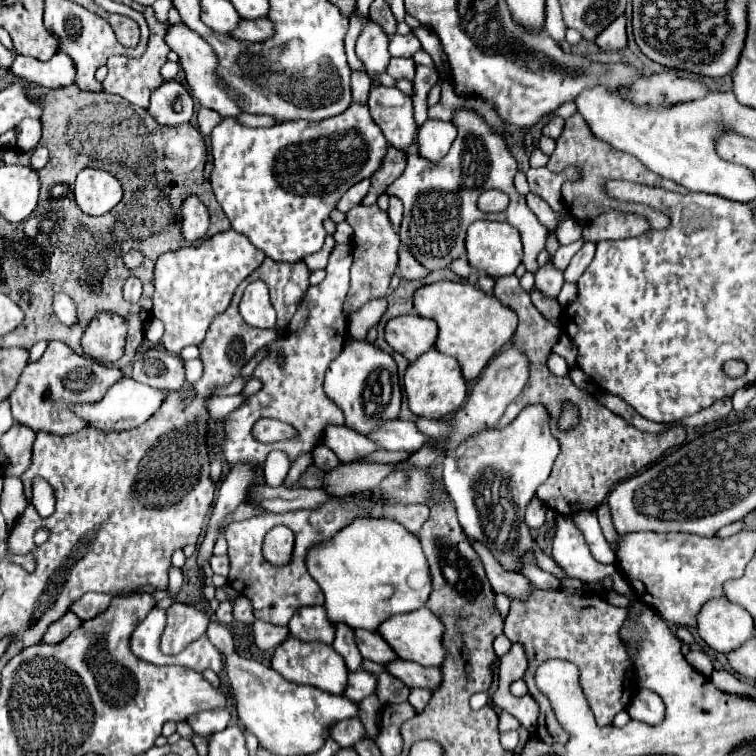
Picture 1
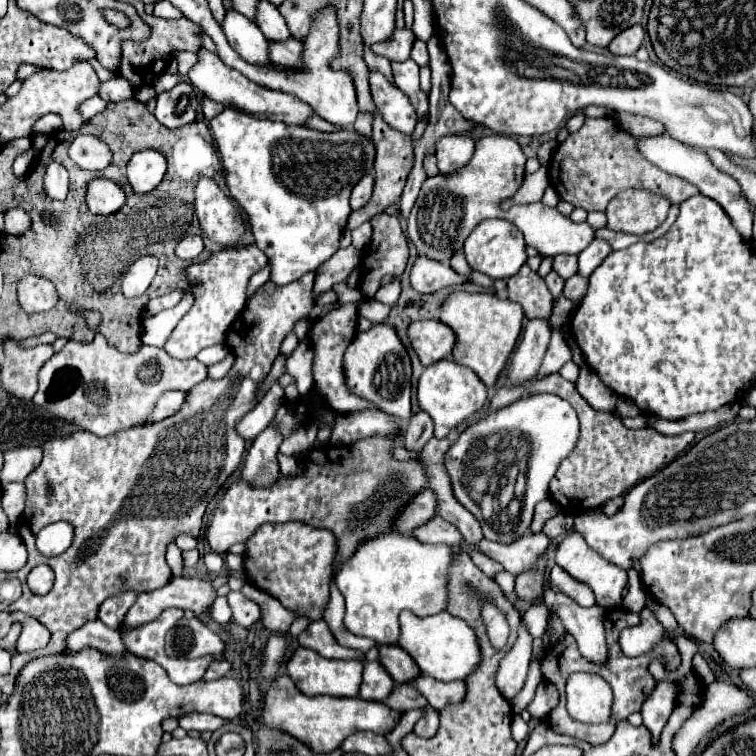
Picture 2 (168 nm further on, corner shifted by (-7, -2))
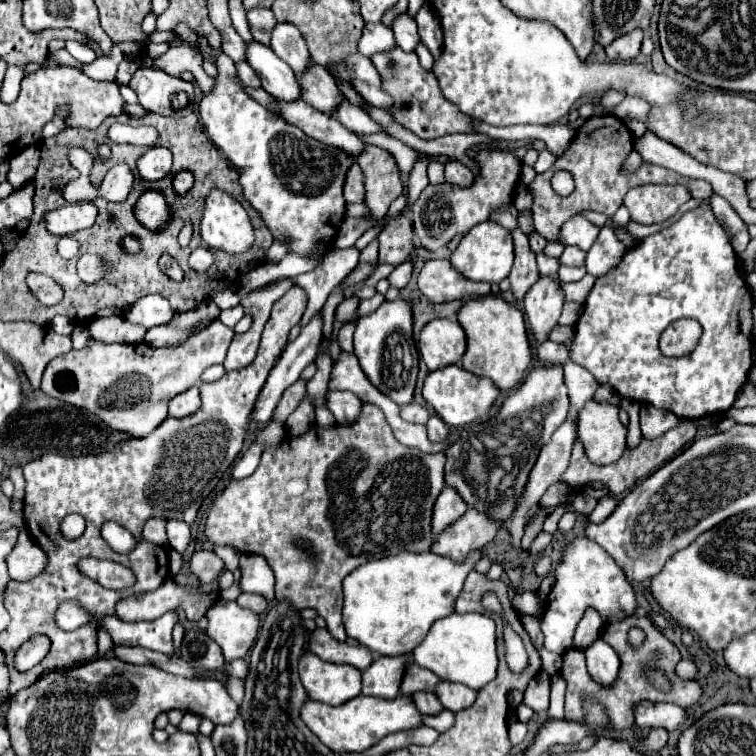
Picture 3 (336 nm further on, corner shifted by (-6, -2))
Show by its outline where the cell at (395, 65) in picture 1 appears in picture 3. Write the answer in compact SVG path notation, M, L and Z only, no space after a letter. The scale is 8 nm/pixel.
M395 46L389 52L379 52L371 56L373 66L377 68L381 76L381 88L393 98L393 106L387 110L391 118L401 124L403 128L411 130L415 136L423 140L441 138L445 134L475 134L471 130L471 116L459 112L455 104L447 102L439 90L439 82L431 70L425 70L419 64L419 58L415 52L405 52L399 46Z

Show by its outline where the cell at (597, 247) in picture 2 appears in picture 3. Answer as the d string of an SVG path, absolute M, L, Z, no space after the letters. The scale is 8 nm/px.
M605 226L601 228L595 244L587 252L585 268L595 278L605 276L611 268L615 268L621 262L623 254L625 254L625 246L617 240L615 232L609 226Z

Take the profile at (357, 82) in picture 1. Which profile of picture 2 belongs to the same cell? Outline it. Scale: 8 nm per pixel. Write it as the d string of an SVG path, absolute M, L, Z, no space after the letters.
M358 112L358 118L354 122L354 130L360 130L360 134L370 136L372 134L372 122L374 122L372 112Z

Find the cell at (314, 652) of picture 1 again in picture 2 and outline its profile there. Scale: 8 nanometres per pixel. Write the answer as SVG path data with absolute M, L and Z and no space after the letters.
M296 648L292 658L286 662L286 672L300 688L300 692L308 696L328 694L328 696L356 696L362 682L362 662L358 660L328 660L310 648Z

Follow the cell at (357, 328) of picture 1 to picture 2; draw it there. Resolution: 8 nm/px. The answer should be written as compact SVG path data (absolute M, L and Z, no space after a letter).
M394 280L394 282L386 284L386 286L382 286L382 288L376 292L374 300L382 302L382 304L386 304L386 306L394 306L396 300L398 300L398 296L400 296L400 280Z

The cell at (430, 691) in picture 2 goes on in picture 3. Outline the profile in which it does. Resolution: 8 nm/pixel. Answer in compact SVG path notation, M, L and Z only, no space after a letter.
M441 682L439 690L435 690L435 694L443 702L443 706L453 712L469 708L477 698L477 690L471 690L463 684L453 684L453 682Z

